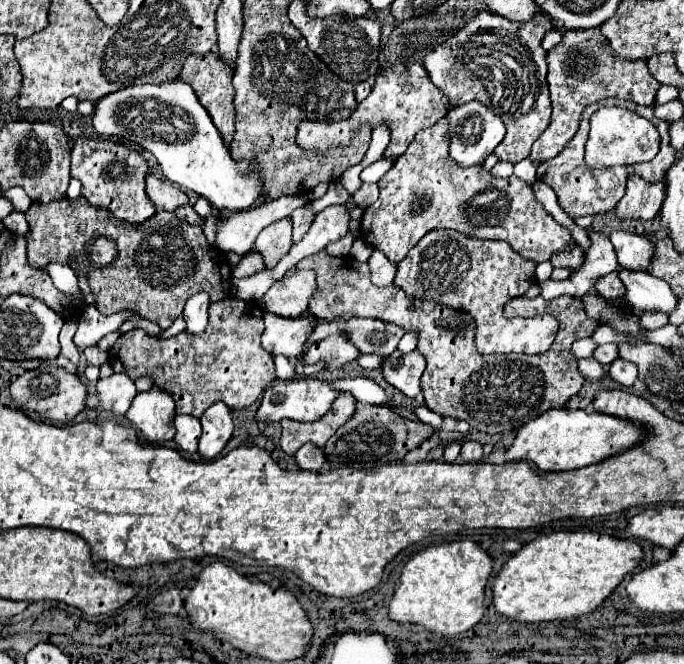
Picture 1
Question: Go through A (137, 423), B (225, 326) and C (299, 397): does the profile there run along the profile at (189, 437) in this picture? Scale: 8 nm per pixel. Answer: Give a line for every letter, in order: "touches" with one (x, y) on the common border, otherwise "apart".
A: touches (174, 428)
B: touches (188, 414)
C: apart

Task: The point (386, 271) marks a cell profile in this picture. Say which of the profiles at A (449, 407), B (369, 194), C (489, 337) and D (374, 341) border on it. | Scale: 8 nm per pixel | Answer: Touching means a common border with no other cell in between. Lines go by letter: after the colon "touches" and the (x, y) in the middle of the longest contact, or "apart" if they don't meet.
A: touches (372, 282)
B: apart
C: touches (395, 273)
D: apart

